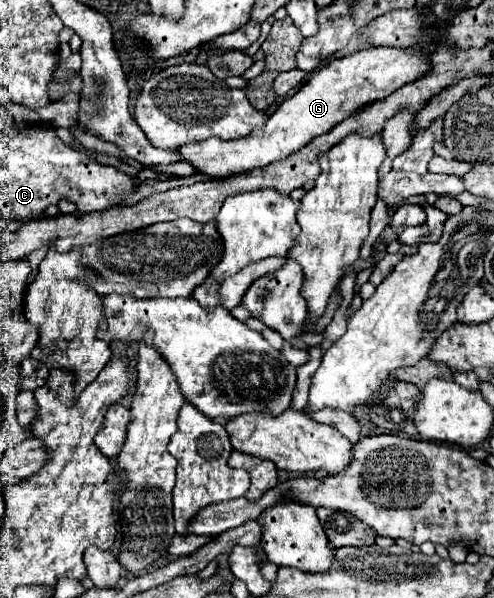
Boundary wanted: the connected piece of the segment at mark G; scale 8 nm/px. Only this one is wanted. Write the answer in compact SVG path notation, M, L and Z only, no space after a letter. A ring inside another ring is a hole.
M369 47L363 51L357 51L353 55L341 57L325 65L321 71L311 73L309 81L301 85L289 99L285 99L279 109L269 117L265 129L253 131L251 135L235 141L223 141L223 139L207 139L207 141L195 141L185 143L177 149L177 153L193 165L197 173L225 179L237 173L247 173L257 167L265 167L277 159L285 159L287 155L299 151L303 145L307 145L313 137L323 135L331 131L337 123L347 119L357 109L385 99L405 83L413 83L427 71L429 59L415 55L407 49L393 49L393 47Z

